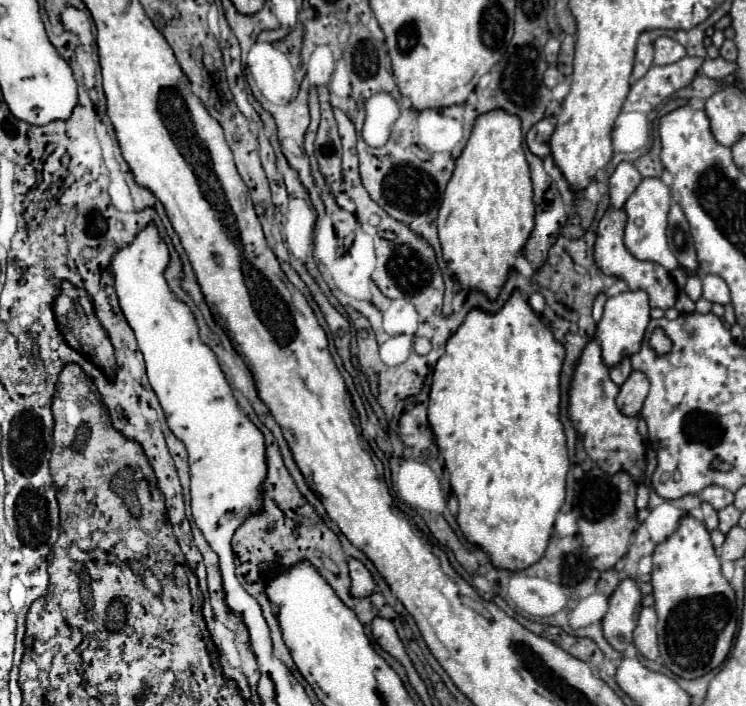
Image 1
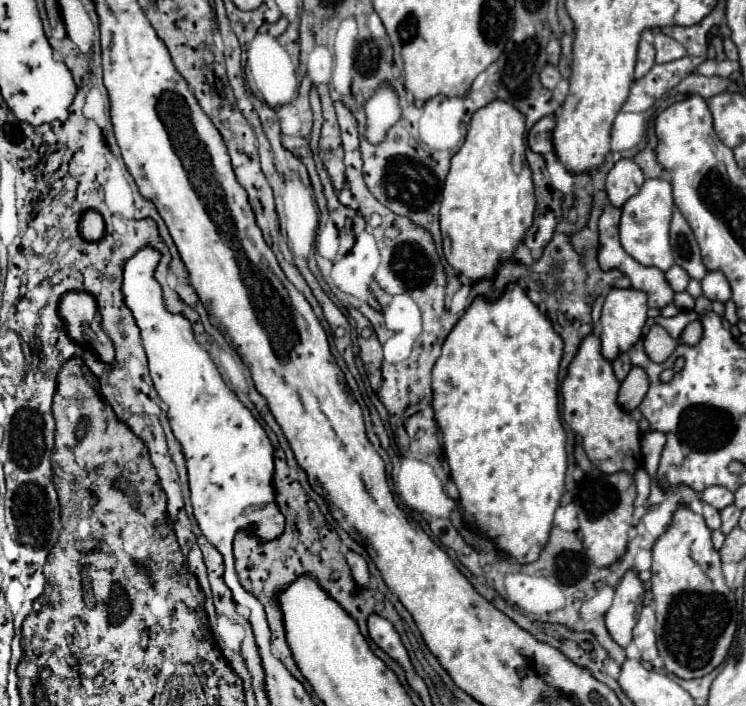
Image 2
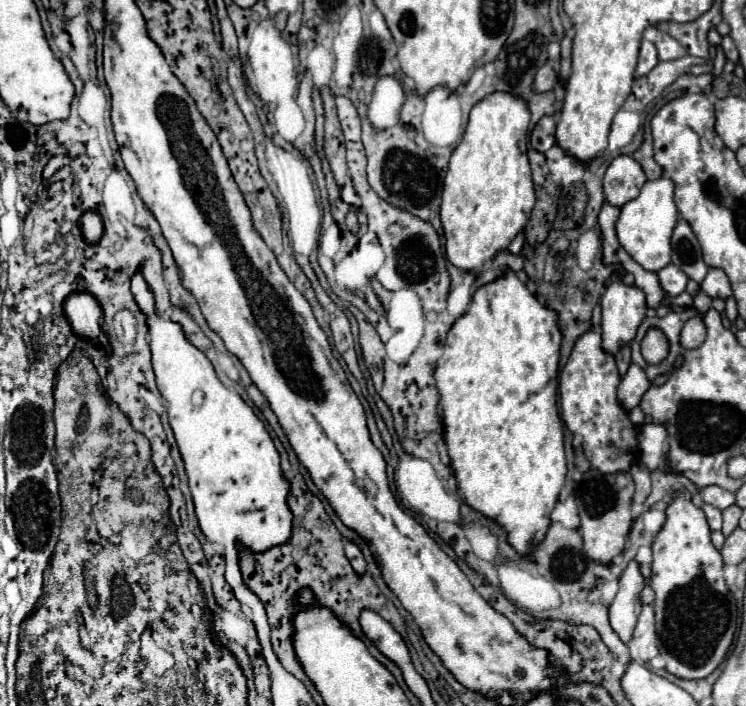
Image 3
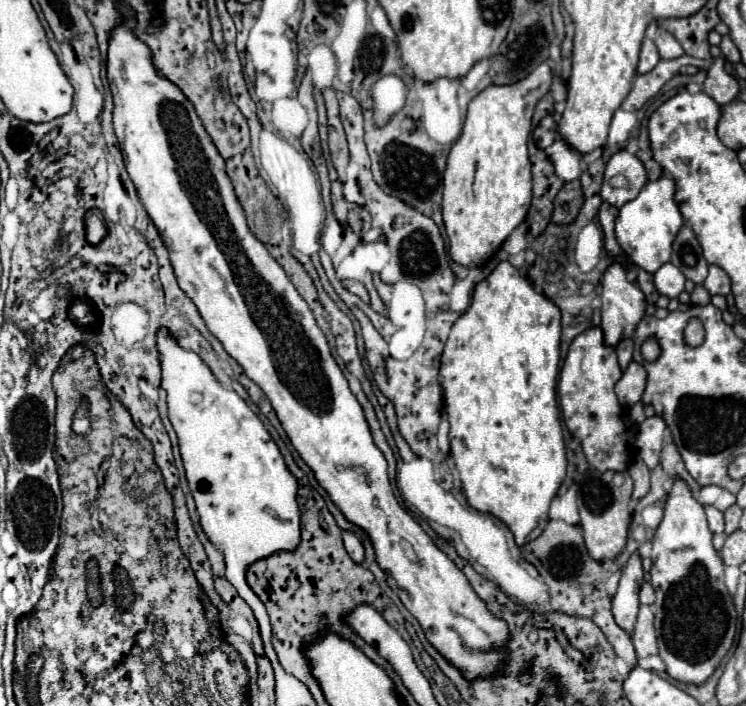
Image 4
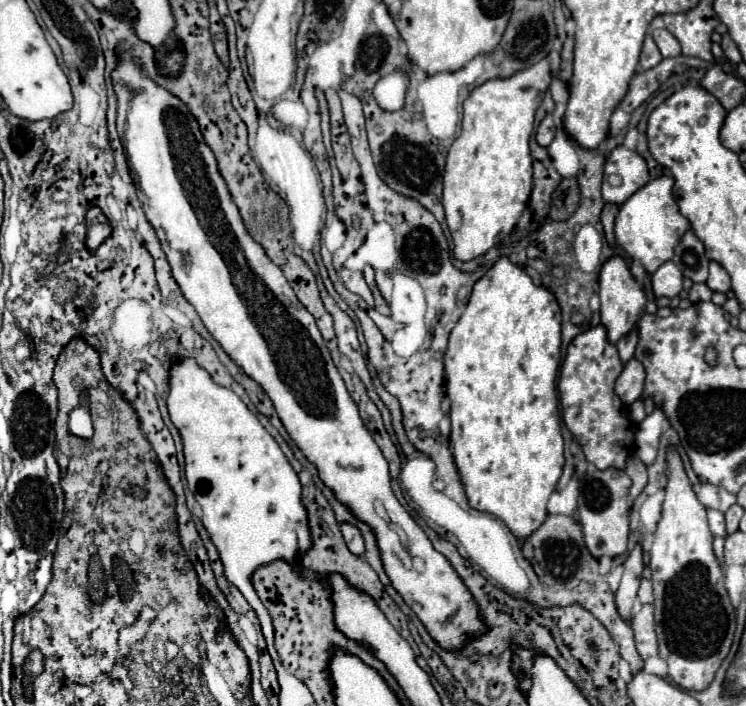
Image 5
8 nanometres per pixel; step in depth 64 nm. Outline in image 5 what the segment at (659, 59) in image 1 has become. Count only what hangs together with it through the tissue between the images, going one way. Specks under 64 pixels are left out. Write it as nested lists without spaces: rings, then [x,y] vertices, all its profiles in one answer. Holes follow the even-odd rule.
[[[666,28],[654,30],[652,36],[654,36],[654,40],[656,40],[656,44],[658,44],[660,52],[662,52],[662,56],[680,56],[680,42]]]

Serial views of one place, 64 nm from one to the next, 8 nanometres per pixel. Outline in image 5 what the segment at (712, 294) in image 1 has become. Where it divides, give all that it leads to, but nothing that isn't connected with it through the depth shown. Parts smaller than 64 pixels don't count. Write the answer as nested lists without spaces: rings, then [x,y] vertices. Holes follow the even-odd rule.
[[[710,262],[710,276],[706,280],[708,288],[710,290],[716,290],[716,292],[728,292],[730,290],[730,276],[728,272],[718,264],[718,262]]]

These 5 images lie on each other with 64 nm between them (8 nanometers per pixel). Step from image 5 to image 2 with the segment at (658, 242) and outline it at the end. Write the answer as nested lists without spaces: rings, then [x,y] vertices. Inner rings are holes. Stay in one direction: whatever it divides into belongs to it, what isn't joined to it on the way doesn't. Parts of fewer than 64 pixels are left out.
[[[664,178],[646,180],[644,186],[640,188],[640,192],[636,196],[632,196],[622,208],[624,208],[622,218],[620,218],[622,248],[644,266],[654,266],[654,268],[660,268],[662,272],[668,270],[674,264],[670,238],[668,238],[672,212],[674,212],[672,184]]]

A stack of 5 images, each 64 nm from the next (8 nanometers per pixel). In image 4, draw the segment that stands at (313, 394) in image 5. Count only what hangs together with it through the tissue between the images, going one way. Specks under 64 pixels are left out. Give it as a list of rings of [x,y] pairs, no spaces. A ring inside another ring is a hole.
[[[132,22],[114,28],[108,46],[108,84],[114,96],[114,130],[142,206],[170,252],[178,286],[196,304],[208,330],[222,342],[224,350],[268,396],[292,446],[314,470],[320,486],[330,494],[342,514],[370,536],[376,560],[390,578],[388,586],[420,622],[432,646],[446,656],[450,664],[458,666],[468,680],[496,674],[506,658],[506,622],[486,610],[486,604],[476,596],[466,576],[442,550],[436,548],[432,538],[396,500],[386,472],[386,458],[374,444],[362,408],[350,392],[342,370],[334,362],[326,336],[318,328],[308,304],[300,298],[282,266],[268,254],[266,246],[248,230],[244,210],[226,176],[224,160],[206,134],[194,106],[172,82],[156,74],[148,46],[142,44],[130,28]]]

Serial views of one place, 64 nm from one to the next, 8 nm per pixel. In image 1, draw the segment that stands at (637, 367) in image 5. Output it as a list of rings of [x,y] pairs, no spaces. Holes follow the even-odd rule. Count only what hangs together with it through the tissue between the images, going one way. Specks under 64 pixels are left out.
[[[634,370],[628,376],[628,380],[620,386],[620,394],[616,398],[616,404],[618,404],[620,412],[626,414],[626,416],[636,416],[642,408],[642,402],[646,398],[648,390],[650,390],[650,382],[644,376],[644,372]]]

